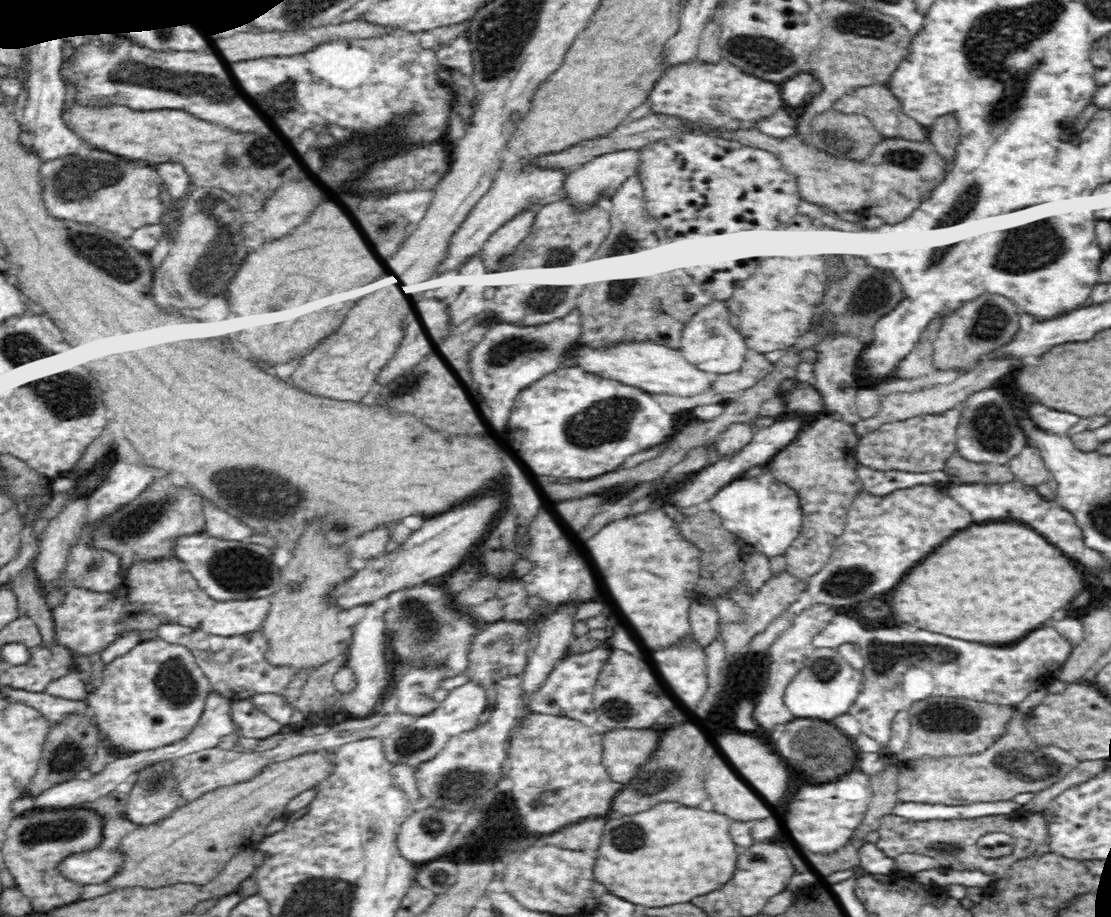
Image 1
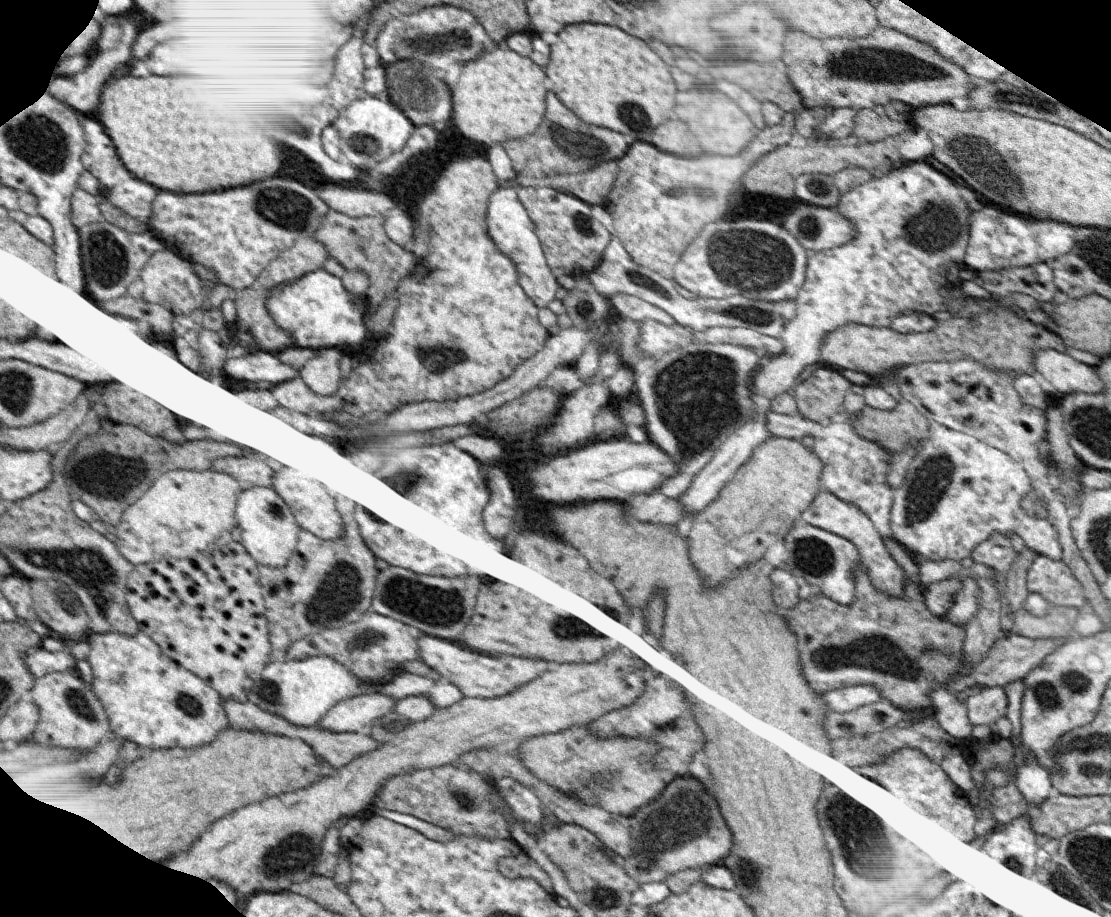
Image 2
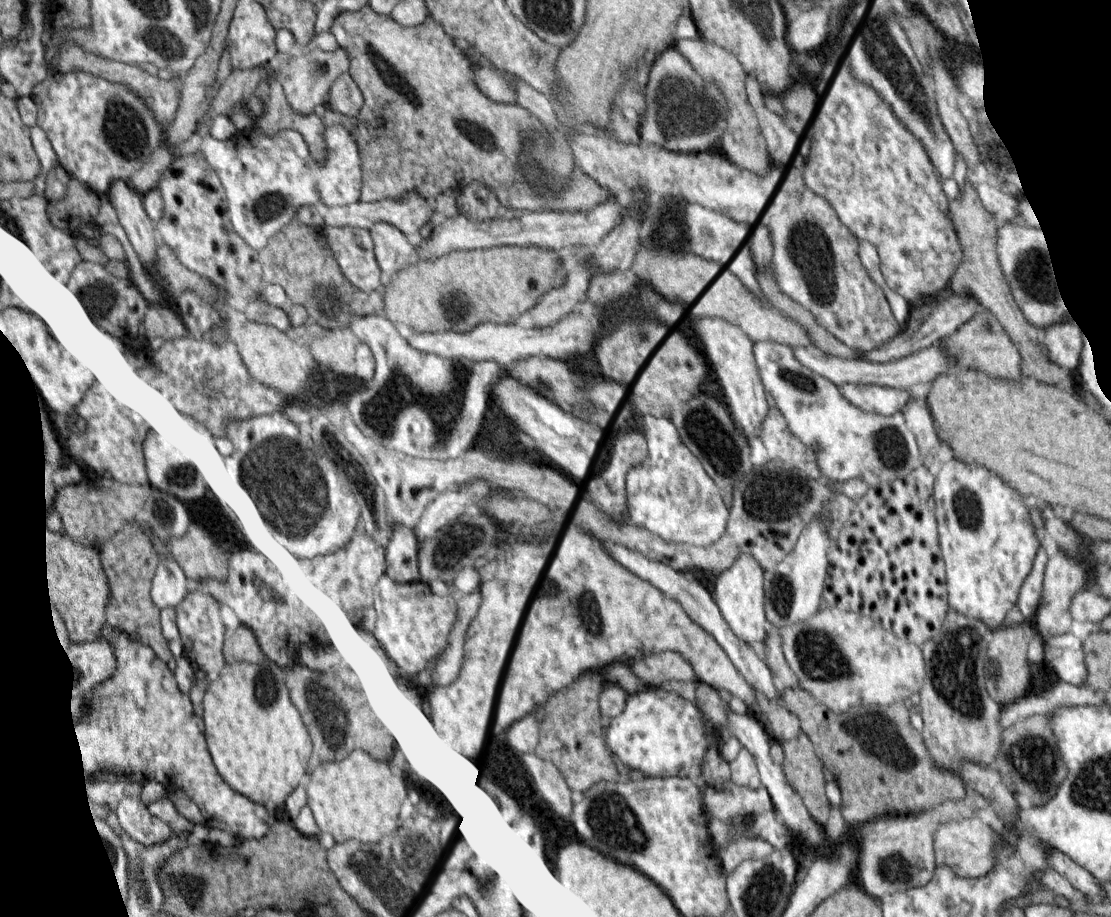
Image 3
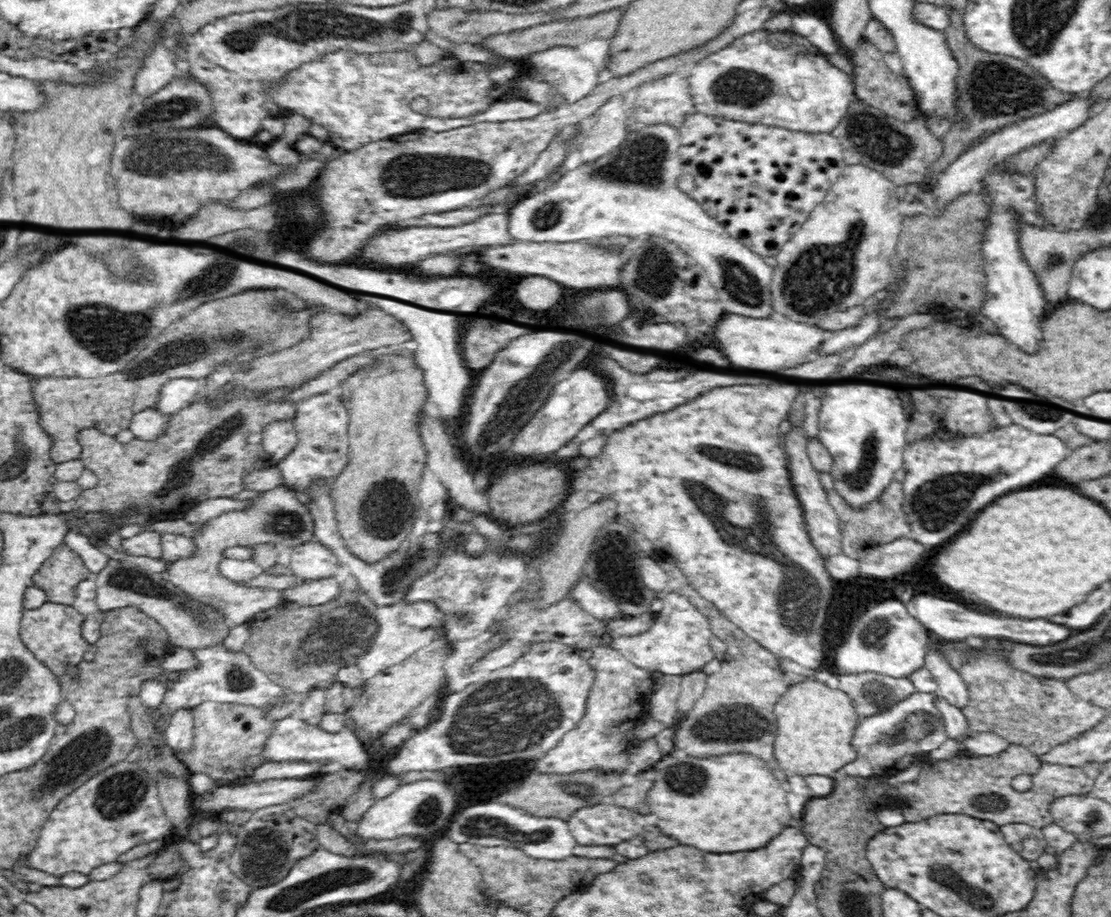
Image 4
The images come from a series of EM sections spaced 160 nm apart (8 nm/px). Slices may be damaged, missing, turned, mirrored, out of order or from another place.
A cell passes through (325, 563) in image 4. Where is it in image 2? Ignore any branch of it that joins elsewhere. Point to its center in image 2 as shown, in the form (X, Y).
(827, 511)

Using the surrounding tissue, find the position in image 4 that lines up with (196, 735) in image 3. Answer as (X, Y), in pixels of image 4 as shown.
(698, 860)

